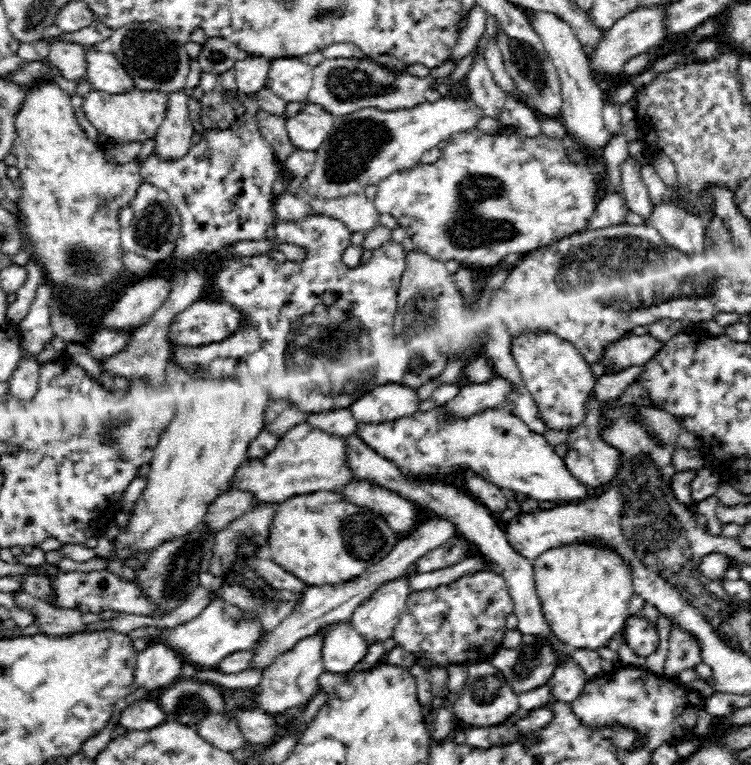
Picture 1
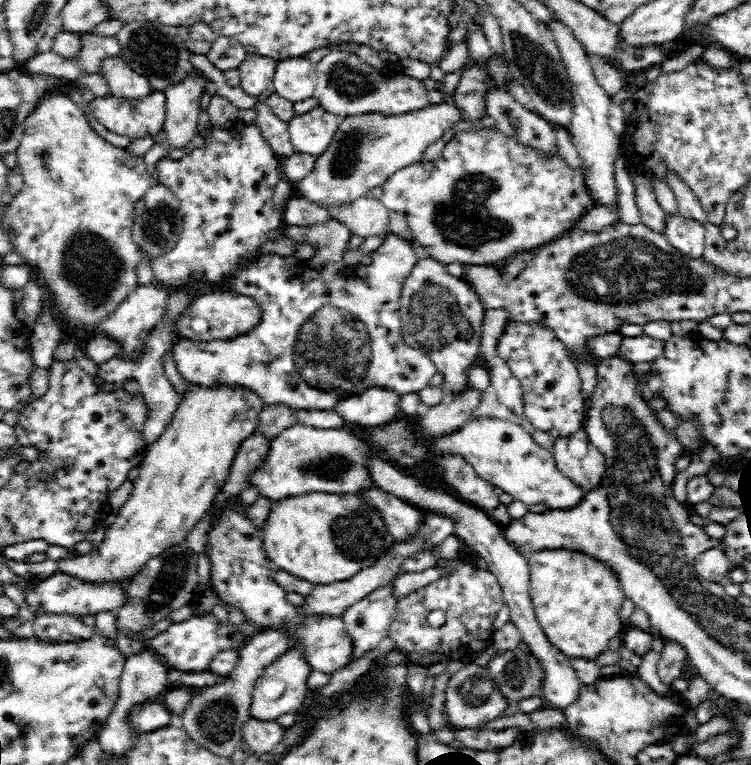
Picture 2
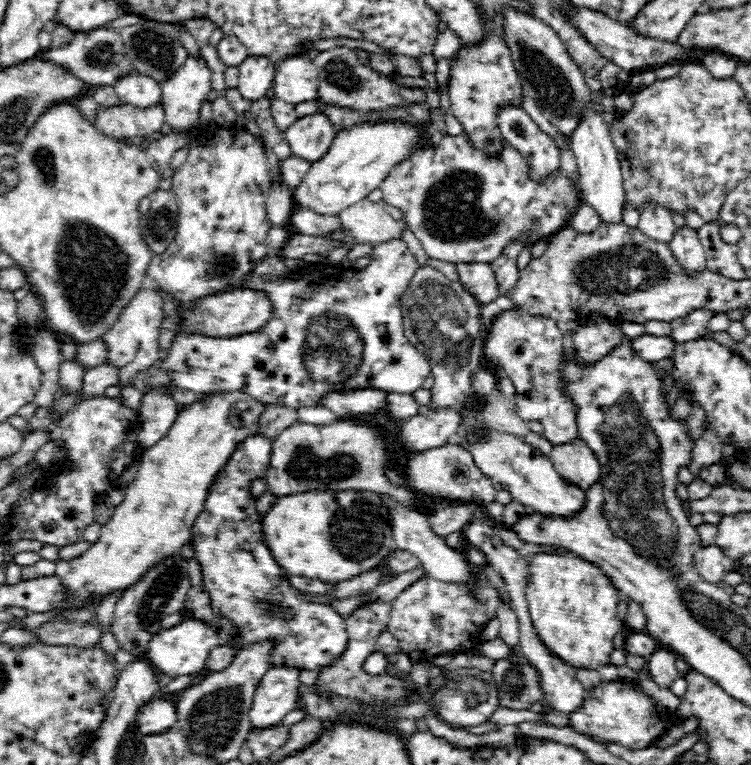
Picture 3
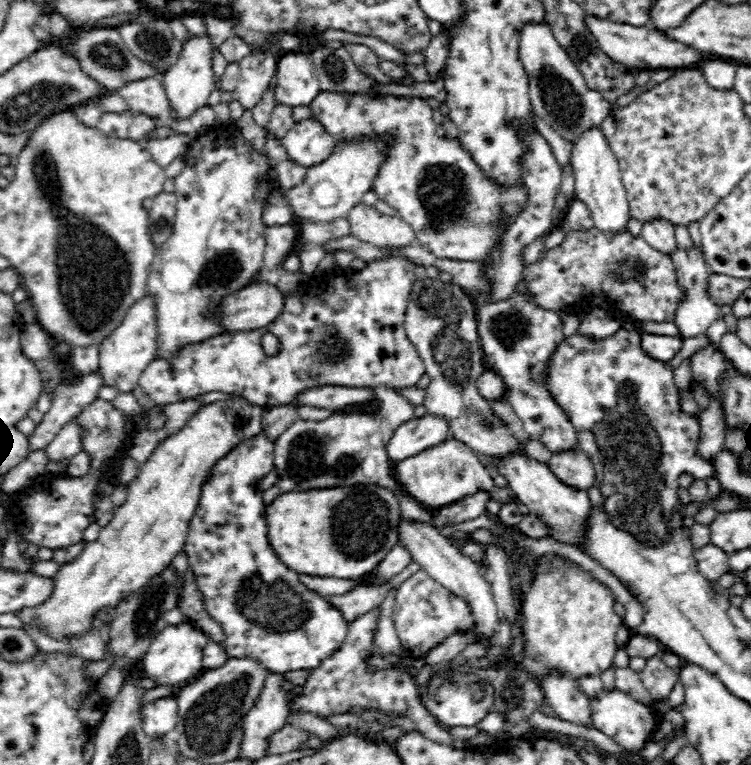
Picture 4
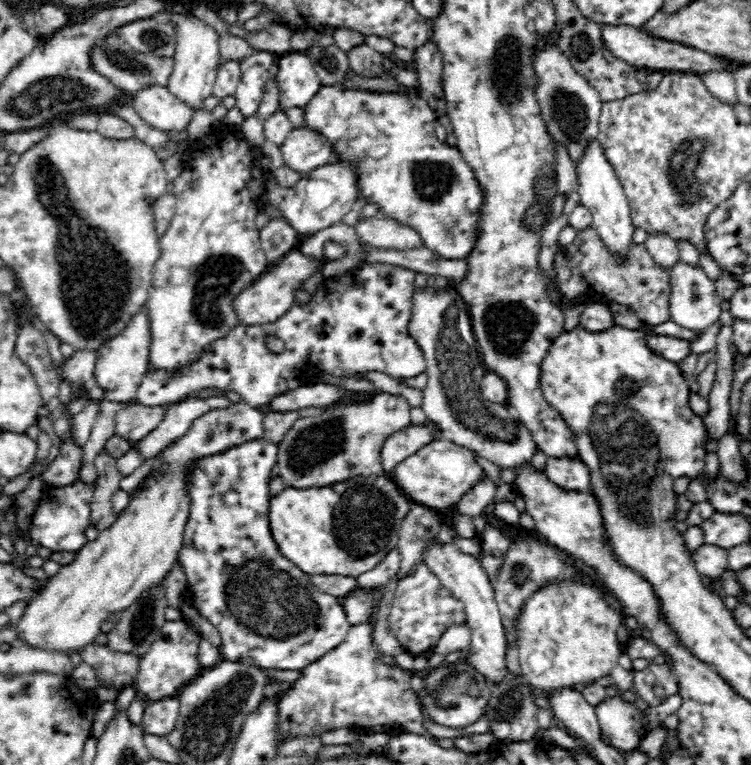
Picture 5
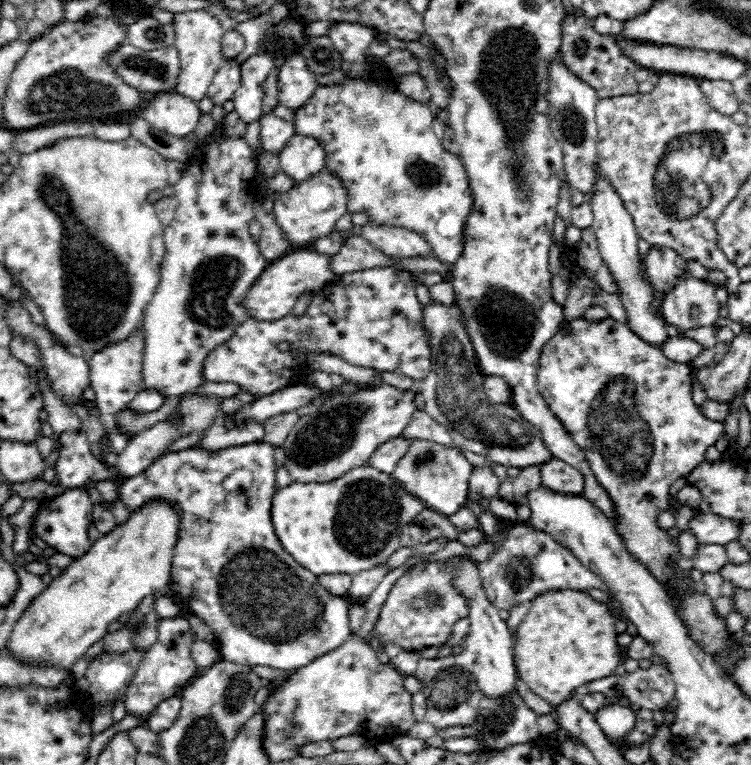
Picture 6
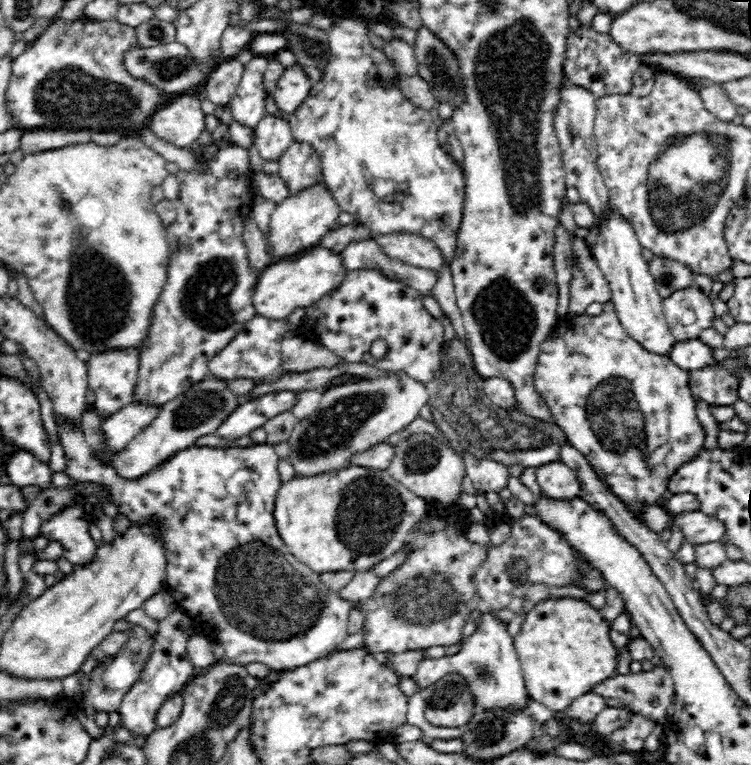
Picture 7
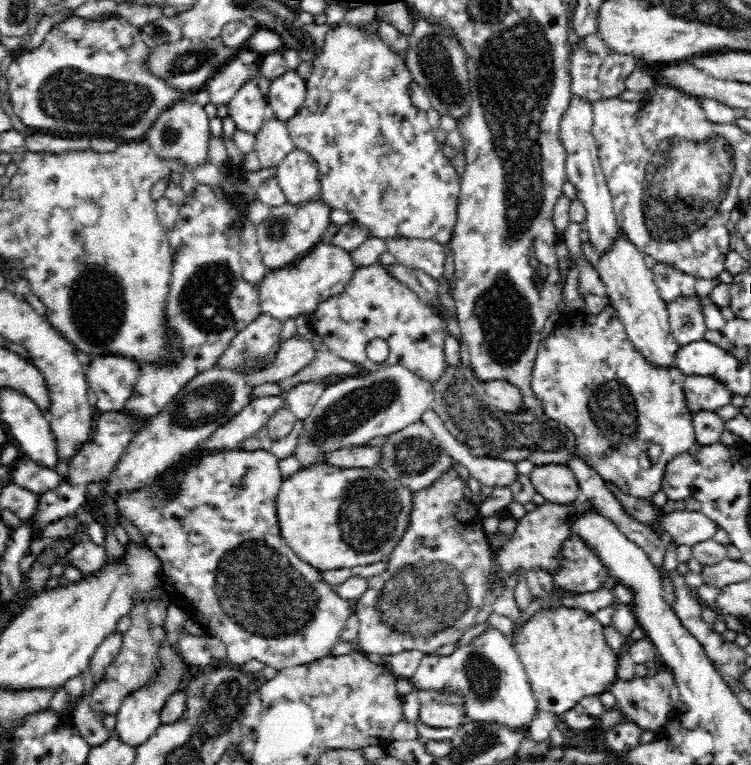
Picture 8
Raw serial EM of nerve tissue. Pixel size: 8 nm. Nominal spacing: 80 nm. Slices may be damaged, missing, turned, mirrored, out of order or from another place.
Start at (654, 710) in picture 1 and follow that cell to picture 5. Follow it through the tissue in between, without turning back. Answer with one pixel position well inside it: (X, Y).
(623, 723)

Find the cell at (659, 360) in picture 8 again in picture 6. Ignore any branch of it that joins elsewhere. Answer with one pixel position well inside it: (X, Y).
(617, 236)

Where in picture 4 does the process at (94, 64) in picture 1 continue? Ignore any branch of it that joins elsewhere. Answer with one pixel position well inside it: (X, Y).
(147, 96)

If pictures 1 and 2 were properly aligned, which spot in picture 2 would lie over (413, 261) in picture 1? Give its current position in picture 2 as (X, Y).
(418, 260)

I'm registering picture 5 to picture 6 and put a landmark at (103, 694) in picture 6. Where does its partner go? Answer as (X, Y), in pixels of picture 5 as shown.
(103, 694)

